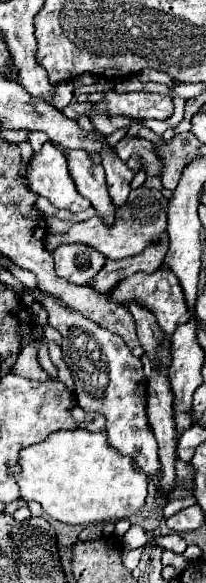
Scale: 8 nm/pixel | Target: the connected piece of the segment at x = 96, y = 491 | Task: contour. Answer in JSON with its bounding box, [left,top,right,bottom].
[18,431,148,525]

